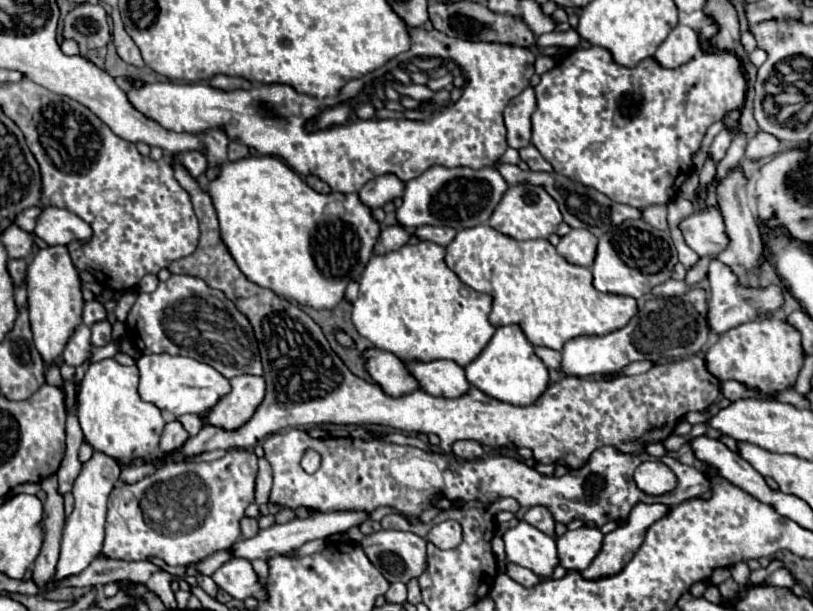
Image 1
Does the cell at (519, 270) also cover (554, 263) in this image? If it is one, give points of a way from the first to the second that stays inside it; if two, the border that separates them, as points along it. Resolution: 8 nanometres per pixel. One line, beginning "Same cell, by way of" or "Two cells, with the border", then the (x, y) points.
Same cell, by way of (535, 261)

